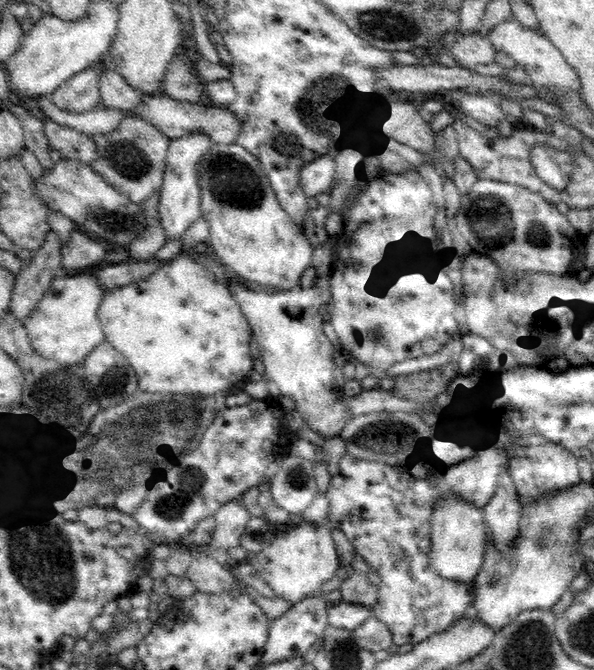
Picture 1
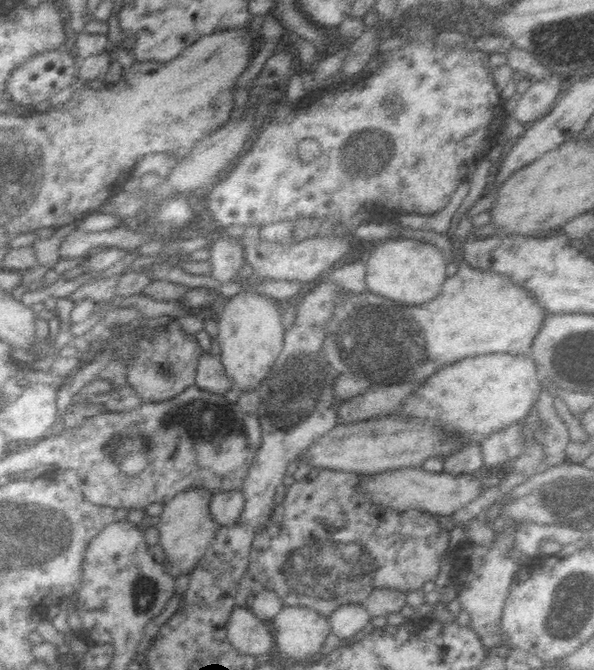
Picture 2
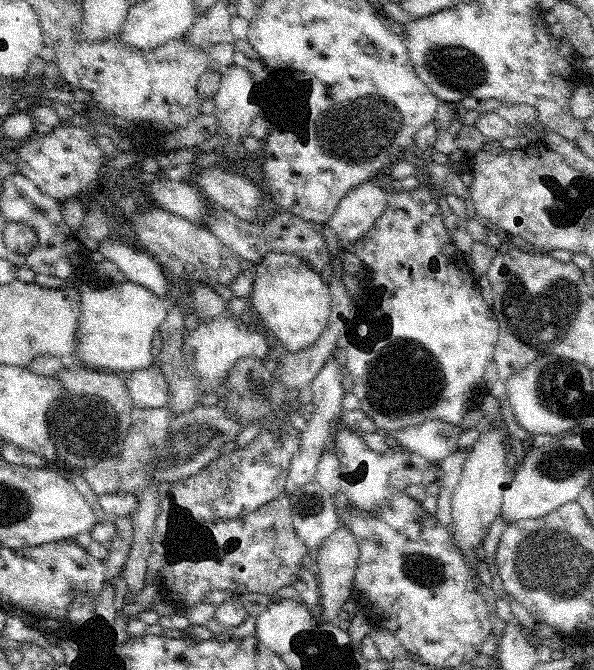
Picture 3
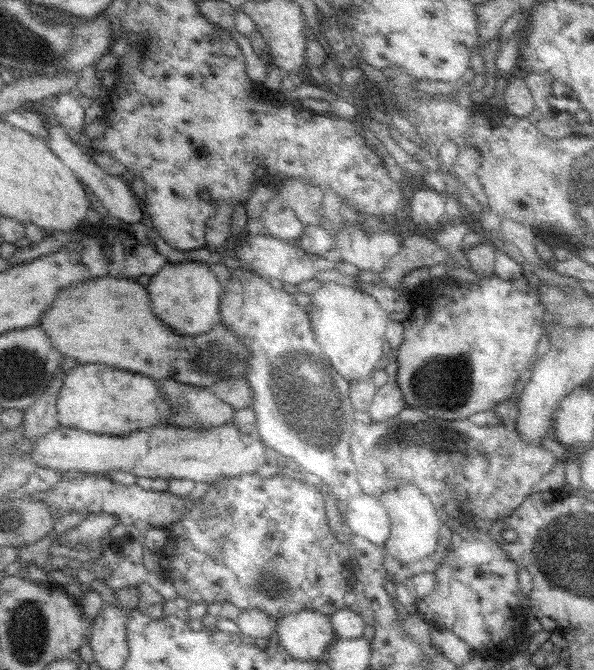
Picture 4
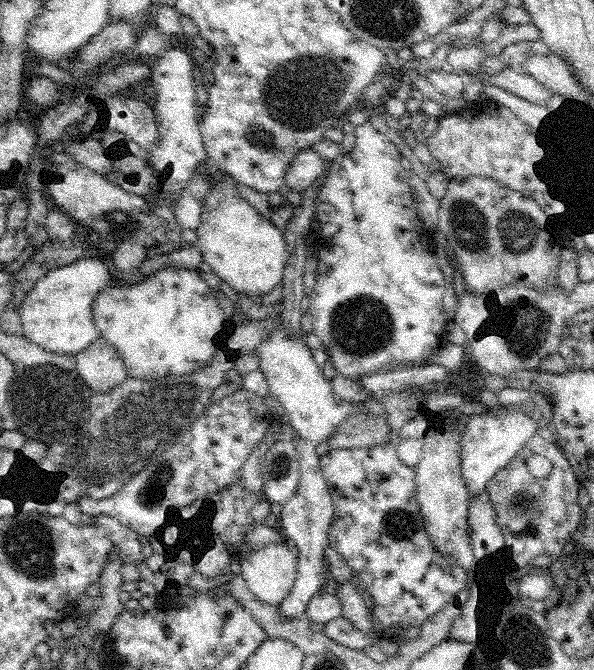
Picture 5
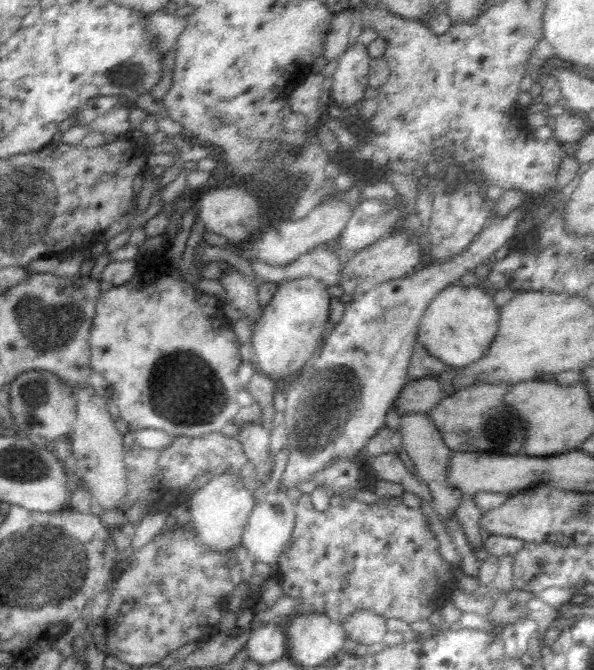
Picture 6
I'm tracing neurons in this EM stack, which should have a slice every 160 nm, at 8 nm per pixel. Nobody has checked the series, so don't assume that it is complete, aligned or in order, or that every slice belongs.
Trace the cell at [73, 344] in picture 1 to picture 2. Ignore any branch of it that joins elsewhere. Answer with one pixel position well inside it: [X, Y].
[407, 271]

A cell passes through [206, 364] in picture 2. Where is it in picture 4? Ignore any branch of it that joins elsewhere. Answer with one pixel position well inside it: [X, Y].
[388, 402]

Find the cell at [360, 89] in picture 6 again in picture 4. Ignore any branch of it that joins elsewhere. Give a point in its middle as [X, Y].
[281, 22]

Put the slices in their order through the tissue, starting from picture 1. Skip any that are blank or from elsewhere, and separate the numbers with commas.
1, 5, 3, 6, 4, 2

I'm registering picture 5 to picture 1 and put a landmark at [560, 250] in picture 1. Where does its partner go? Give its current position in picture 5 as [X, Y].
[537, 236]

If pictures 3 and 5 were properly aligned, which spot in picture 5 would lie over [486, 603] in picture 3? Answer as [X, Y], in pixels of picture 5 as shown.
[465, 554]

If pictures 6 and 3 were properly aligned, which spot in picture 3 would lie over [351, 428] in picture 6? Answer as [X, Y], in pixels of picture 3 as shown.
[242, 428]

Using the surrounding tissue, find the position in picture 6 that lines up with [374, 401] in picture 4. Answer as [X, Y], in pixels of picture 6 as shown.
[254, 419]

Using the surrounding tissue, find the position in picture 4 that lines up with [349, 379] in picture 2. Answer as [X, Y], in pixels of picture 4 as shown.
[258, 396]

